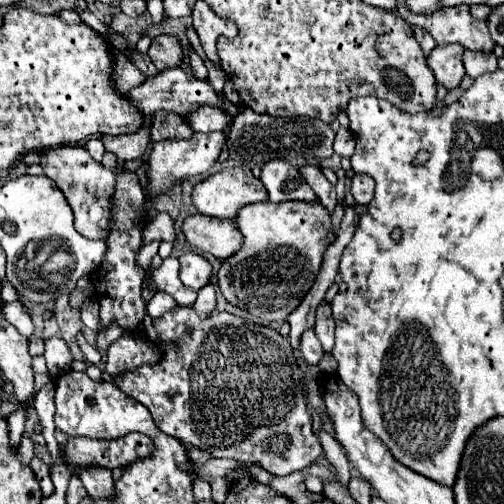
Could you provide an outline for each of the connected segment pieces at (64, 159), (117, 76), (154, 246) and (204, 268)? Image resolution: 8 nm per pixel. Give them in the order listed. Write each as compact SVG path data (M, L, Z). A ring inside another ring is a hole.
M63 146L63 148L43 150L43 158L39 164L43 168L43 174L51 178L59 186L63 196L67 198L75 214L77 232L81 232L83 236L91 240L103 240L107 236L107 228L111 222L111 190L115 190L113 170L103 168L81 146Z
M117 52L117 64L113 68L113 88L119 94L127 94L139 84L139 80L147 80L147 76Z
M155 240L149 244L145 244L137 253L137 264L142 268L145 268L146 271L150 269L151 261L153 257L157 254L160 243L161 241Z
M183 252L179 256L179 262L181 262L181 270L179 270L179 278L185 286L189 288L203 288L209 284L209 278L211 278L211 272L213 272L213 266L199 254L195 252Z

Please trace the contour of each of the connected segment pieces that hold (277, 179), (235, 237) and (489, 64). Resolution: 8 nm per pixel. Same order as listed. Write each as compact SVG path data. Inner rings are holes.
M269 160L263 166L259 180L267 188L271 202L285 202L285 200L315 202L317 200L311 186L299 174L299 168L287 160Z
M195 214L183 222L183 232L191 246L213 254L219 260L227 260L243 244L243 234L237 230L233 220Z
M465 50L463 52L463 66L469 78L477 78L485 72L497 70L497 56L493 52L477 52L477 50Z

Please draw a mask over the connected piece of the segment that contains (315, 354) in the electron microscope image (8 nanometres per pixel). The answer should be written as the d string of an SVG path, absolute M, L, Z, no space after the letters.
M307 330L301 336L301 354L309 364L319 364L319 360L325 356L325 352L321 348L321 342L317 340L313 330Z

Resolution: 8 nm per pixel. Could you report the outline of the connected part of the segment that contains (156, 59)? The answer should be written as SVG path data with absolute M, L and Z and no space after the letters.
M157 36L149 48L149 58L157 66L157 70L167 70L183 64L183 46L177 36Z

